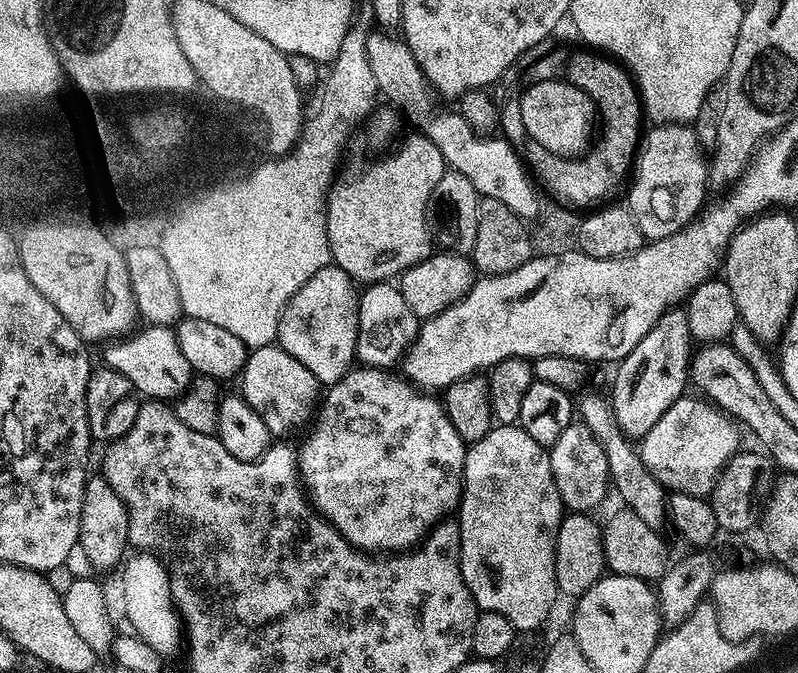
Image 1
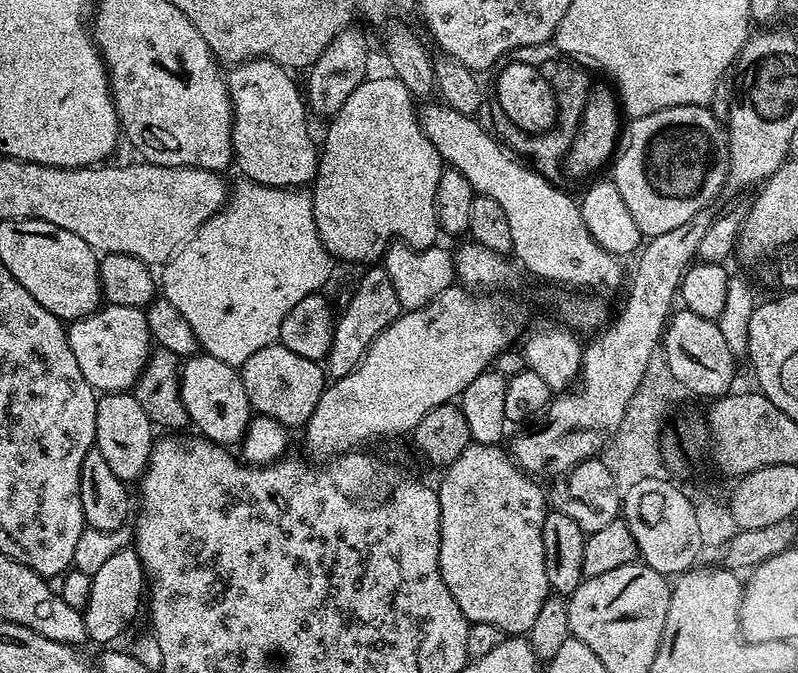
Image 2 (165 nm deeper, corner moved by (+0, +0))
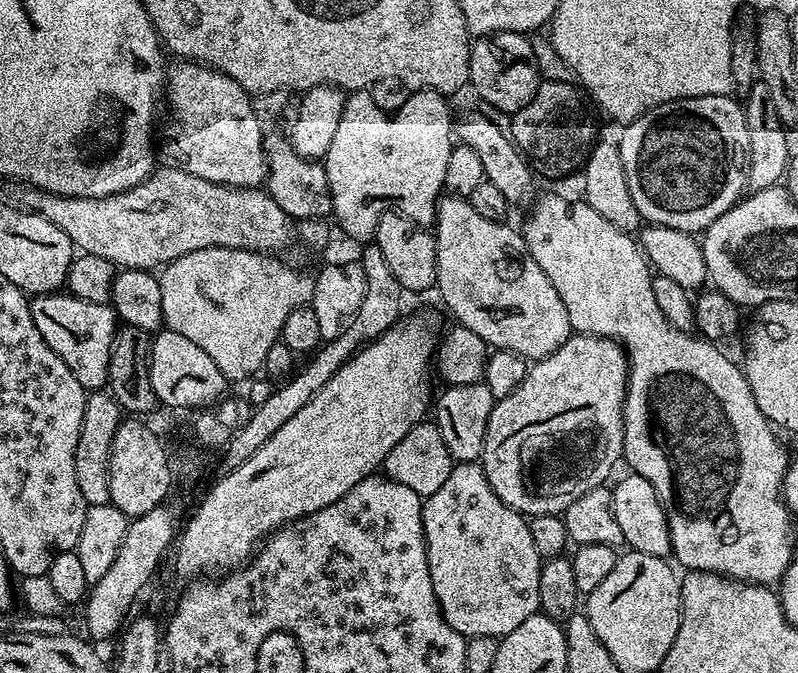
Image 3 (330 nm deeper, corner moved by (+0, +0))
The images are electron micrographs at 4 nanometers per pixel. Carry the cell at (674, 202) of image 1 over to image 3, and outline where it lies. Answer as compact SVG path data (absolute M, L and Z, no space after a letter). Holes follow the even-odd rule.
M699 96L698 98L686 98L685 100L675 100L660 104L657 108L651 108L648 112L643 112L636 120L627 121L623 125L624 133L618 137L620 153L622 154L622 167L626 174L626 185L630 190L630 197L634 200L640 212L641 221L648 224L661 224L674 230L682 230L693 234L703 233L715 220L728 212L745 195L748 187L748 165L750 152L750 132L747 129L744 109L739 99L727 96Z

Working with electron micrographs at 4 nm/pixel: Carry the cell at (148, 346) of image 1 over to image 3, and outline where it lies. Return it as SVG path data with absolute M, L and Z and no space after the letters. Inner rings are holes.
M71 294L32 296L30 303L34 326L38 326L38 334L46 338L46 346L70 366L74 378L78 378L86 390L103 389L108 382L110 354L118 331L118 317L111 303L82 302Z

